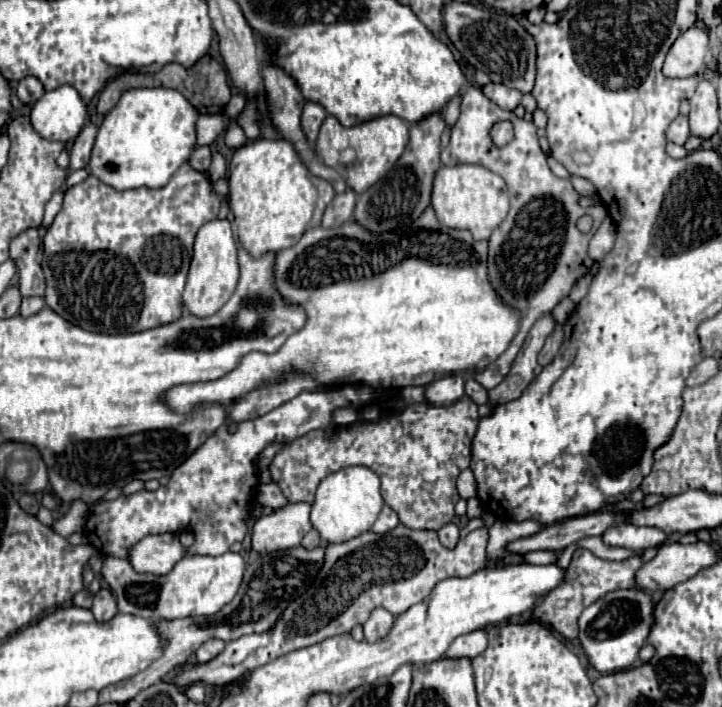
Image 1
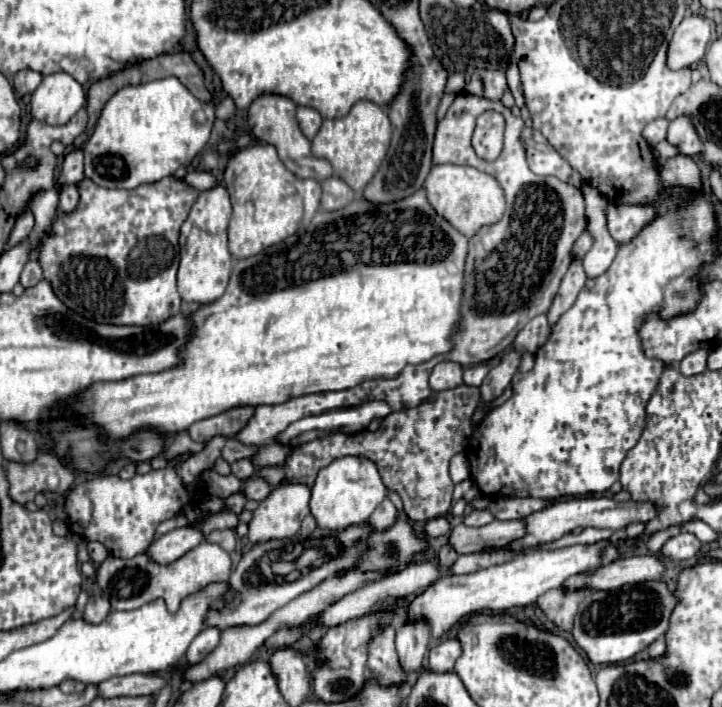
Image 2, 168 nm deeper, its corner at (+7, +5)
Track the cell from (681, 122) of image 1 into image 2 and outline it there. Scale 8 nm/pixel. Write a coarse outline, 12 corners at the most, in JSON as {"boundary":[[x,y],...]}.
{"boundary":[[666,118],[650,122],[642,136],[650,146],[666,138]]}

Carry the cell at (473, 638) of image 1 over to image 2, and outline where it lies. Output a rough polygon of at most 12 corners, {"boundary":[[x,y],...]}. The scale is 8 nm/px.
{"boundary":[[448,638],[428,656],[428,668],[444,674],[462,654],[460,642]]}

